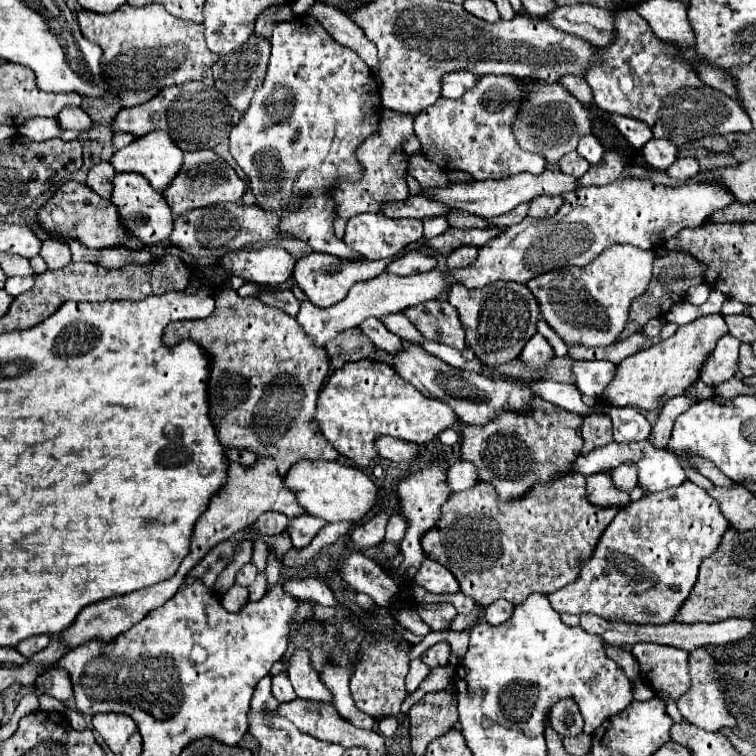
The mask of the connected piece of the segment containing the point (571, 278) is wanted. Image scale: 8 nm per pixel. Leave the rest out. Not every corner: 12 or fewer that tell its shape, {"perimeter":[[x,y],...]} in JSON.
{"perimeter":[[604,249],[526,287],[576,345],[614,345],[654,251]]}

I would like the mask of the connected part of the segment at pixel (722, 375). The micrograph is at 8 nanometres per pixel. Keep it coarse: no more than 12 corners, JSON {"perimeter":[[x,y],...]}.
{"perimeter":[[722,335],[700,379],[714,385],[738,371],[740,341]]}

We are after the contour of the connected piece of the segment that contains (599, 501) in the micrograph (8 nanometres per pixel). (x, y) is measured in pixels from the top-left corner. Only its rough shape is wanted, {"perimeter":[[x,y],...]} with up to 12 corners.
{"perimeter":[[610,475],[586,479],[588,499],[600,507],[628,505],[630,495],[614,487]]}

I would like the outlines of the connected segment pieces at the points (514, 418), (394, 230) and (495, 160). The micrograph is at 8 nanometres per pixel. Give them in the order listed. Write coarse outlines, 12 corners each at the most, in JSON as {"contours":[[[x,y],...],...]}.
{"contours":[[[548,401],[460,425],[502,501],[570,473],[580,417]],[[348,219],[346,245],[366,259],[394,257],[422,239],[416,219]],[[488,75],[414,119],[444,171],[500,181],[542,173],[512,119],[522,79]]]}

